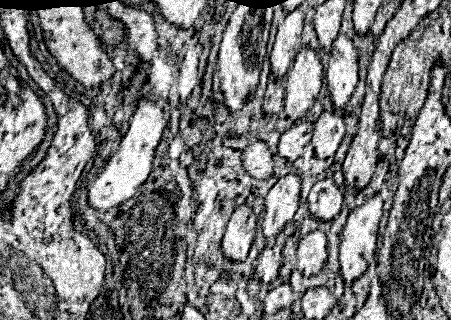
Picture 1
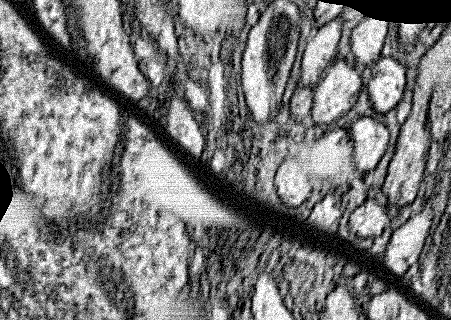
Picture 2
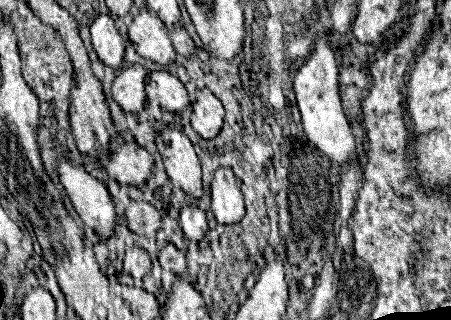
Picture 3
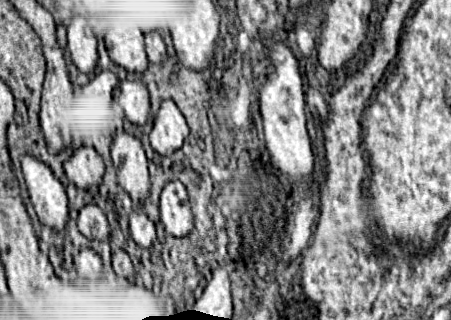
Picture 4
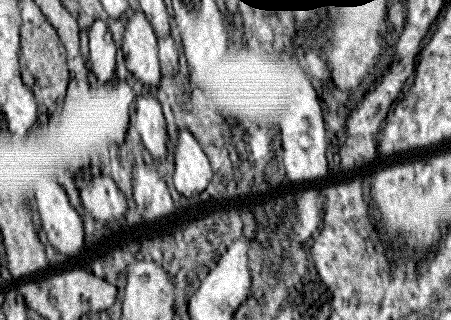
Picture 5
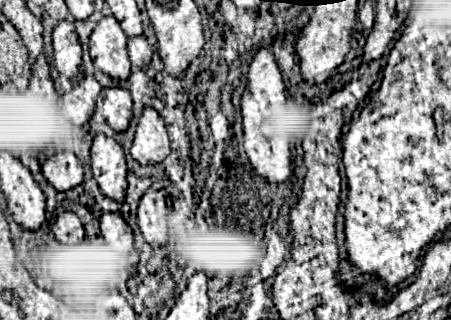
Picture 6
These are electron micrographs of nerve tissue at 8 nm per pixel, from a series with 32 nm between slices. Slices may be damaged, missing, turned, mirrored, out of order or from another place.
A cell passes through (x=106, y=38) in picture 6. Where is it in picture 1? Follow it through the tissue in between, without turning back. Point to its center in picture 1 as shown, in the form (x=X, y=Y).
(x=304, y=82)

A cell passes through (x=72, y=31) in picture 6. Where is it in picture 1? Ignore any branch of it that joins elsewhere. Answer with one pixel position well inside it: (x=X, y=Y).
(x=343, y=70)

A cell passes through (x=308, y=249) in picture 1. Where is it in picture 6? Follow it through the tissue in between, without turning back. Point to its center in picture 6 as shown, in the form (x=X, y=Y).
(x=68, y=229)

